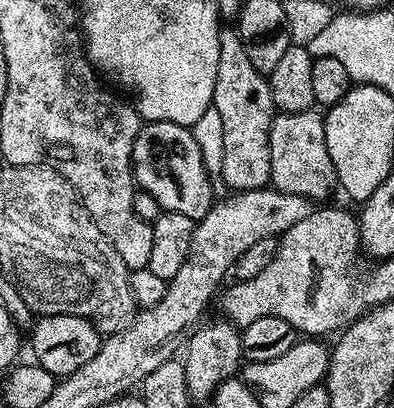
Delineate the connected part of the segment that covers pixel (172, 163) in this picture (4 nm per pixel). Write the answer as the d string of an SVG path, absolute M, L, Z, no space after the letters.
M175 122L145 123L132 148L132 168L135 187L154 197L163 211L180 212L196 223L216 201L215 183L204 168L204 156L200 156L200 145L196 144L189 126Z

